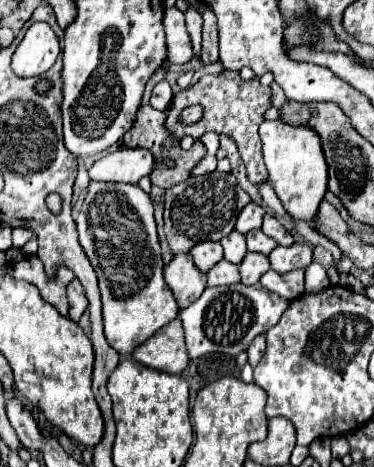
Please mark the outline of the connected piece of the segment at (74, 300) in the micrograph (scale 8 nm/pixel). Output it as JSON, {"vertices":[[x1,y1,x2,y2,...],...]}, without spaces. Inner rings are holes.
{"vertices":[[73,279,69,283,67,299,69,299,69,317,73,321,79,321,79,317,87,309,87,297,85,297,85,291,83,291,83,287,81,287,81,283,77,279]]}

